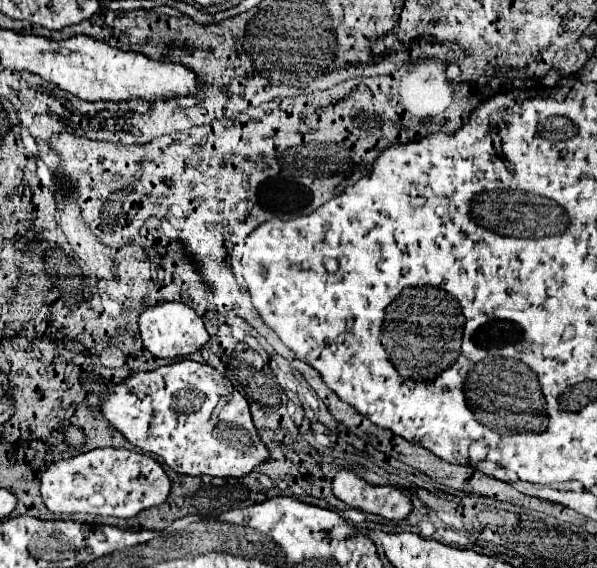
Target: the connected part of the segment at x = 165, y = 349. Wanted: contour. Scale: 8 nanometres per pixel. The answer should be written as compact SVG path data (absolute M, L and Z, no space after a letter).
M160 303L140 315L140 337L155 358L176 358L196 353L208 339L208 331L196 311L184 303Z

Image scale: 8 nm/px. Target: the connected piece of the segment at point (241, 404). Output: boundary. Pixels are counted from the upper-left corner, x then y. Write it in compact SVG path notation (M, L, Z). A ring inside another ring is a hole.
M184 359L174 365L158 367L146 373L134 373L130 381L124 381L116 387L110 399L102 405L102 411L110 425L116 427L134 447L142 449L144 453L158 455L176 473L242 477L248 475L256 465L264 463L268 457L268 451L262 445L252 423L246 397L232 387L226 375L206 363L198 363L192 359Z

